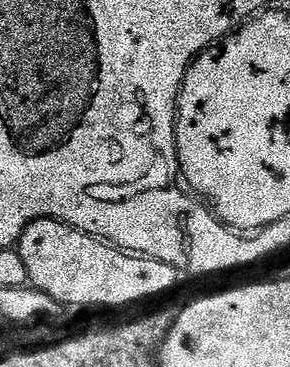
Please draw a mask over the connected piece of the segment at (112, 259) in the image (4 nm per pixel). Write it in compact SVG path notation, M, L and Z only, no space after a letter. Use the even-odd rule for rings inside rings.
M50 217L33 221L20 235L16 248L28 270L29 284L56 299L63 307L134 305L176 288L180 280L178 269L168 263L127 253L100 237Z

